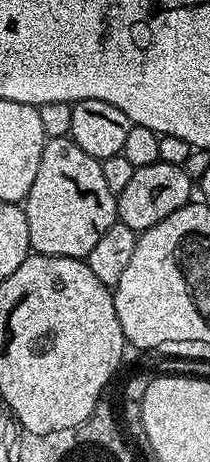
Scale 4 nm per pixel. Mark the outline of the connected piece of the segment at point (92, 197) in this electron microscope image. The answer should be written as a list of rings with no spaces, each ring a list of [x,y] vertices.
[[[69,137],[46,140],[35,183],[31,183],[23,208],[27,215],[27,231],[31,231],[30,250],[52,257],[88,258],[103,231],[117,220],[117,198],[103,179],[101,162],[87,155],[87,151]]]

